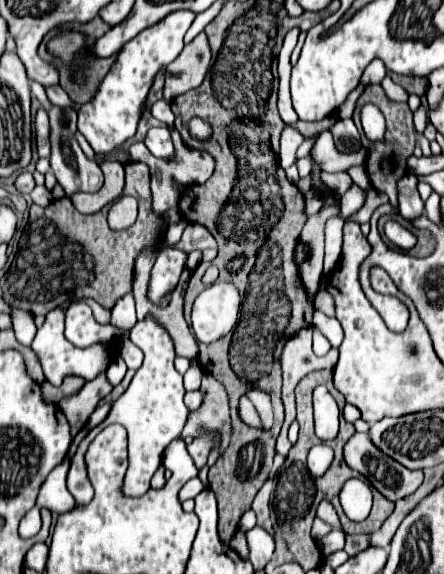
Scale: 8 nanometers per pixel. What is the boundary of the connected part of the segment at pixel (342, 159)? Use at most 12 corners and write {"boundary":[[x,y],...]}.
{"boundary":[[329,130],[321,132],[313,158],[325,172],[365,164],[367,150],[341,154]]}

